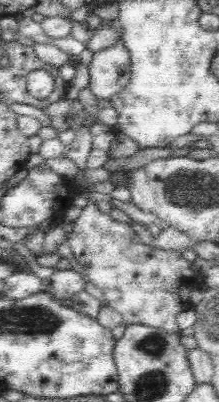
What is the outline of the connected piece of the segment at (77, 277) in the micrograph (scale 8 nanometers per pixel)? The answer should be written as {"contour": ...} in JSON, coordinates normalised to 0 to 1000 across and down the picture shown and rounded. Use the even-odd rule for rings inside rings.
{"contour":[[[256,669],[233,687],[187,694],[187,721],[269,744],[324,741],[384,721],[393,699],[361,669]]]}

